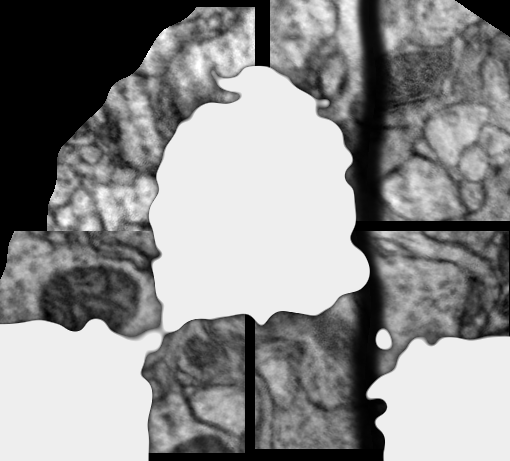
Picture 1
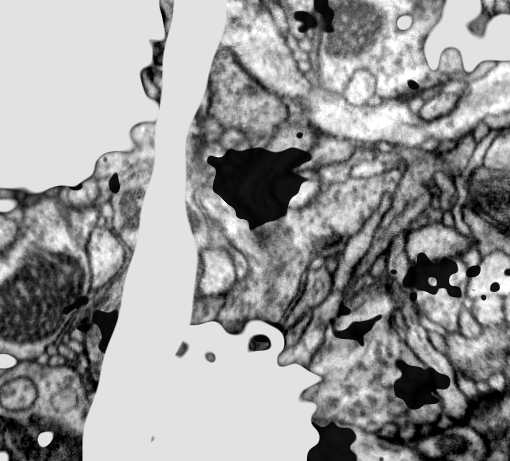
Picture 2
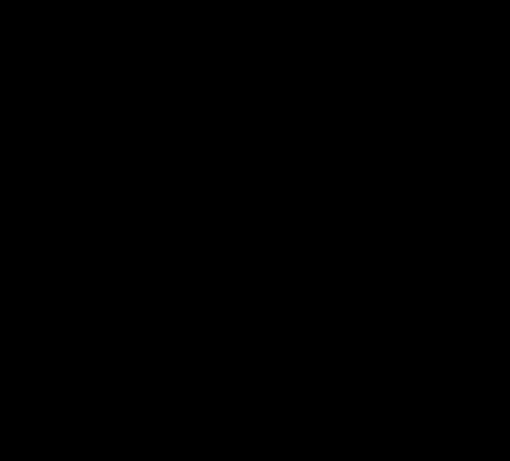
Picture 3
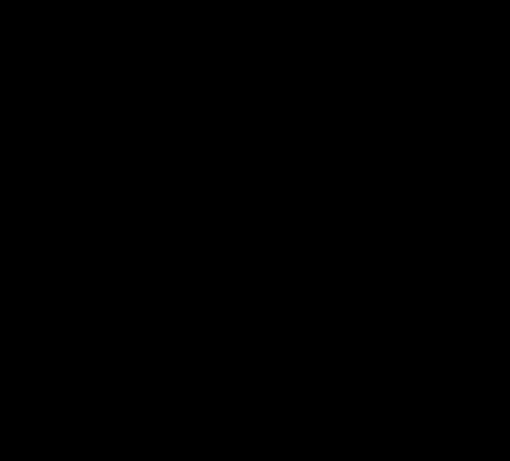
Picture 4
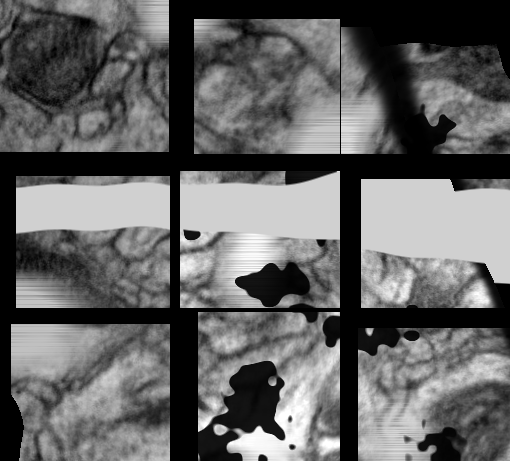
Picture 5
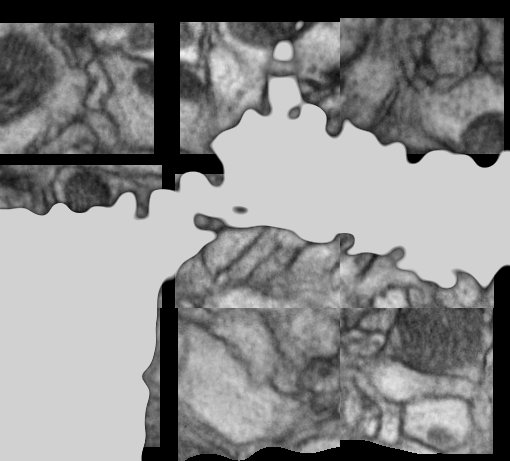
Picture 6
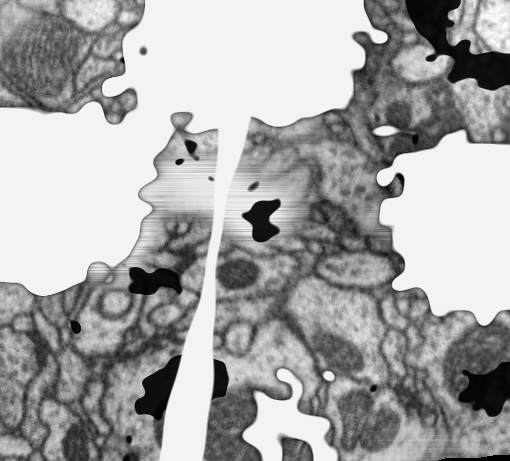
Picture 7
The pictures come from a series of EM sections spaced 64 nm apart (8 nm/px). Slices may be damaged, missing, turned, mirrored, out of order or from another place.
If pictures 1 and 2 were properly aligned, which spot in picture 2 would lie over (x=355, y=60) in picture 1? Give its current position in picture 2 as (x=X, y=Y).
(x=467, y=109)

